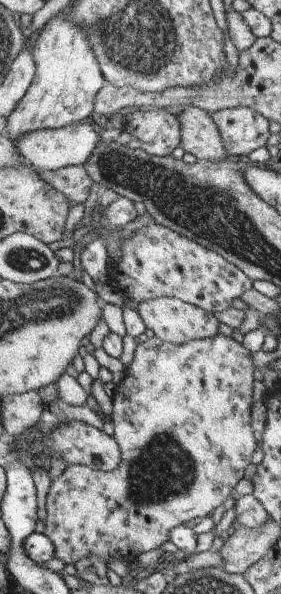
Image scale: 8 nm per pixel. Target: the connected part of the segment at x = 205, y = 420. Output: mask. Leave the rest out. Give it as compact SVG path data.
M217 334L214 337L204 337L203 339L194 339L191 341L186 341L186 343L182 343L181 345L174 345L174 343L167 343L158 339L158 337L153 336L151 339L142 338L142 341L137 344L136 349L134 351L134 358L132 359L132 363L128 365L126 368L126 374L124 379L116 385L113 391L113 395L111 397L112 400L112 414L110 416L112 427L113 427L113 439L116 441L118 448L120 449L120 465L114 469L114 471L102 471L102 470L93 470L92 468L87 469L85 466L82 465L68 465L65 467L64 471L58 475L58 478L51 480L50 489L48 489L48 494L46 495L46 517L44 519L44 533L54 547L54 558L59 559L62 561L63 564L70 564L74 566L74 563L78 561L78 559L82 559L82 557L86 557L86 555L94 555L94 557L98 557L98 559L103 559L105 563L108 561L116 561L116 559L125 560L125 561L134 561L136 555L140 555L140 553L144 553L146 551L150 551L152 549L157 549L164 543L165 541L168 542L166 537L168 536L168 531L172 529L172 527L178 527L183 523L188 521L192 521L192 519L201 519L204 516L208 516L213 509L216 507L220 507L229 496L232 496L233 489L238 484L238 481L244 475L244 469L246 466L250 464L250 459L252 454L254 453L256 447L256 439L254 439L252 428L250 425L250 408L252 407L252 382L253 373L255 367L250 357L250 353L247 349L242 347L239 339L237 336L233 337L224 337L224 335Z

